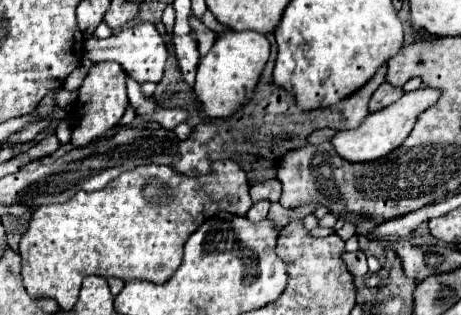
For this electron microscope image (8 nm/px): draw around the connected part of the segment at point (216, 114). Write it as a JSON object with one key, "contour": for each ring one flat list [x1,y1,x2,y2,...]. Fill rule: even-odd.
{"contour":[[227,30,225,34,221,34,215,40,215,44,207,52,207,56,203,56,199,62,197,80,195,80,195,88,193,88,199,102,203,104,205,114,211,120,227,118,229,114,233,114,237,108,241,108,251,98,251,94,259,82,261,70,263,70,265,62,269,60,269,50,271,50,271,44,265,38,265,34,259,34,255,30,243,30,243,32]]}

